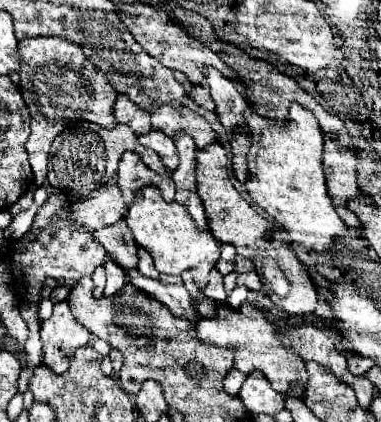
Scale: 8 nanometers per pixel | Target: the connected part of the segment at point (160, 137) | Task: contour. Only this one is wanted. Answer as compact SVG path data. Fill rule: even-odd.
M152 129L148 135L140 135L138 141L140 141L144 147L154 149L154 151L160 155L160 159L164 161L164 165L170 169L170 173L176 169L176 165L178 165L178 153L176 153L174 141L172 141L168 135Z

